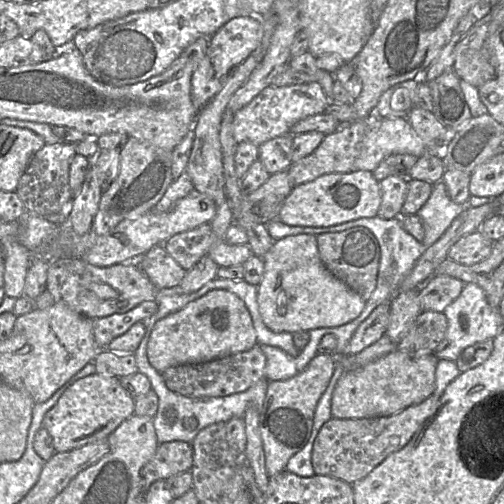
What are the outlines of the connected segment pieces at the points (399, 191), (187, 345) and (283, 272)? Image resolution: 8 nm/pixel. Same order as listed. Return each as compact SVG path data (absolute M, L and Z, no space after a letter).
M392 175L379 182L382 201L378 210L378 217L392 219L402 215L401 208L407 194L408 179Z
M214 289L155 324L147 345L147 358L162 373L170 367L210 362L248 351L256 344L256 332L244 302L228 290Z
M298 234L275 240L263 256L264 272L257 285L258 310L263 323L273 332L295 333L337 327L357 318L366 301L323 264L317 235Z

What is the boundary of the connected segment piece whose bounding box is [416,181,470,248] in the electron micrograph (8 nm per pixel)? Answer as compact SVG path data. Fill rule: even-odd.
M442 181L433 184L432 193L427 202L416 213L424 227L422 244L428 248L433 245L464 210L470 208L467 202L458 204L448 195Z

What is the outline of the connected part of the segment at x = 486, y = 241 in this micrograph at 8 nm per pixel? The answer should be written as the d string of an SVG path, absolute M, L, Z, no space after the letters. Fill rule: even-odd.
M477 230L457 240L448 250L447 258L463 265L473 265L486 259L494 241L481 230Z

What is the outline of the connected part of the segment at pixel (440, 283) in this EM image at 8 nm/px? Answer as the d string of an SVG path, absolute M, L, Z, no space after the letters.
M432 276L419 291L422 311L443 312L462 292L465 283L450 276Z

